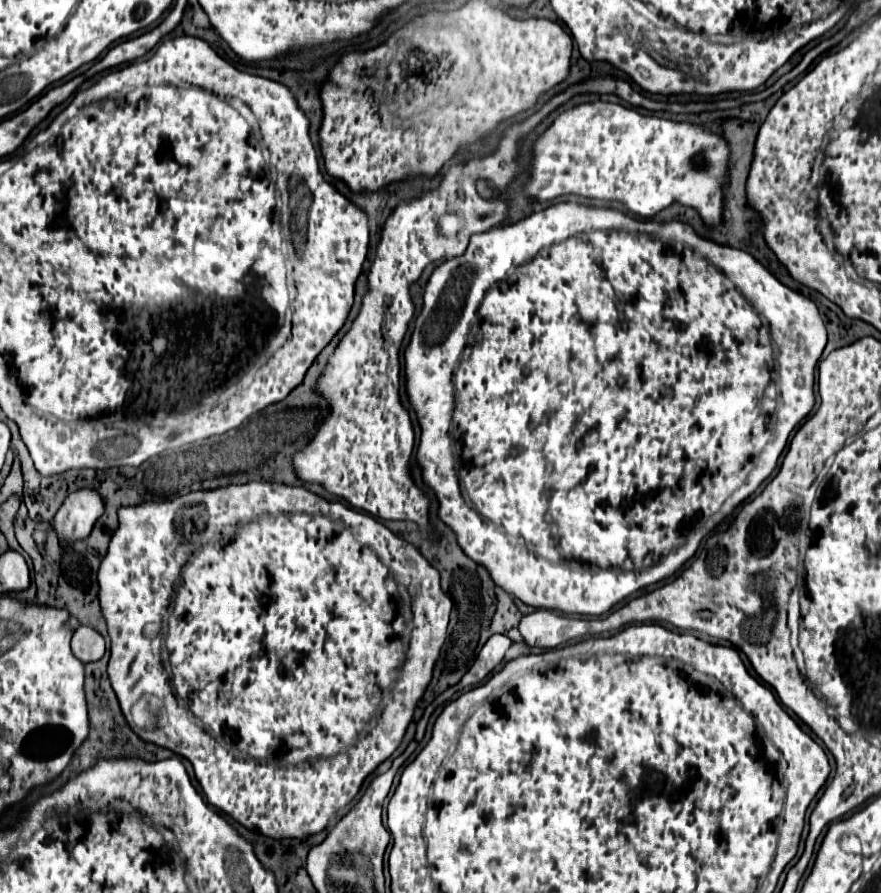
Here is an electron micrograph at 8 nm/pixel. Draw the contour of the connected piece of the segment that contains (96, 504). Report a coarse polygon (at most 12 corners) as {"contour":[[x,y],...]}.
{"contour":[[93,489],[67,495],[53,519],[71,541],[85,539],[105,501]]}

